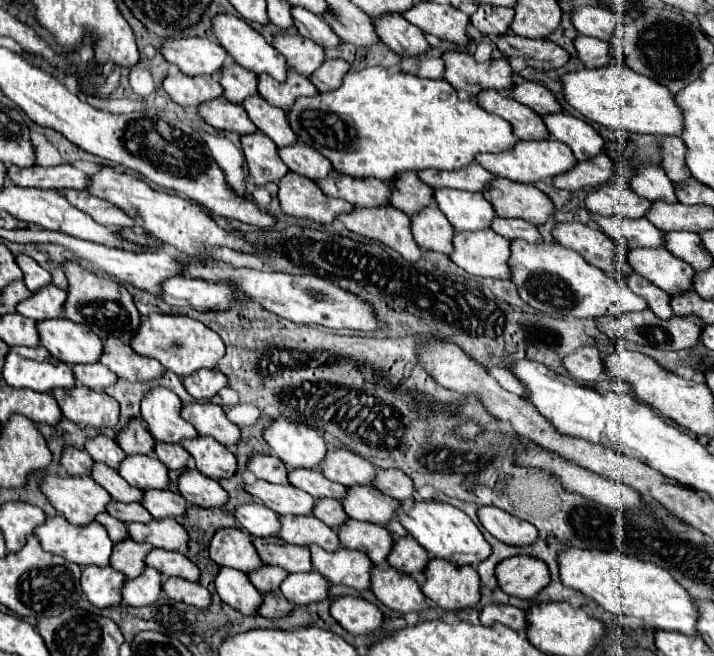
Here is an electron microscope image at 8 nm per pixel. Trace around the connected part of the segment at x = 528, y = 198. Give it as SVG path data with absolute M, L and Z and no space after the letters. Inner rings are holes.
M496 177L482 195L490 201L498 217L520 217L540 225L554 211L548 195L534 185L514 185L514 181L502 181Z

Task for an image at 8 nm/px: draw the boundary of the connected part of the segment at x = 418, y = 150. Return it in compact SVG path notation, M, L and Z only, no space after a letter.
M384 67L348 71L338 89L316 93L316 97L298 97L286 115L298 141L320 151L336 171L350 177L376 177L386 183L402 171L462 169L474 161L474 155L500 153L518 141L512 127L502 121L502 117L482 111L474 101L462 101L454 87L444 79L420 79L402 71L390 75Z

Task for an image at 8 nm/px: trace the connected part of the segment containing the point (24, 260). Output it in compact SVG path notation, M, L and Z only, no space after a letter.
M16 255L16 263L18 263L18 267L22 269L22 273L24 273L24 283L26 283L26 287L34 293L34 291L38 291L42 285L46 285L46 283L50 283L52 281L52 277L50 277L50 273L46 271L46 269L42 269L34 259L30 259L28 255Z

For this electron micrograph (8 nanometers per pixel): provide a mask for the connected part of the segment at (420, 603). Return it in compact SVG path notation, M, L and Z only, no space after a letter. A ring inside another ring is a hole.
M372 567L370 573L370 591L382 601L386 607L398 613L410 613L410 611L422 611L424 609L424 593L418 585L418 581L408 575L400 573L394 567Z

